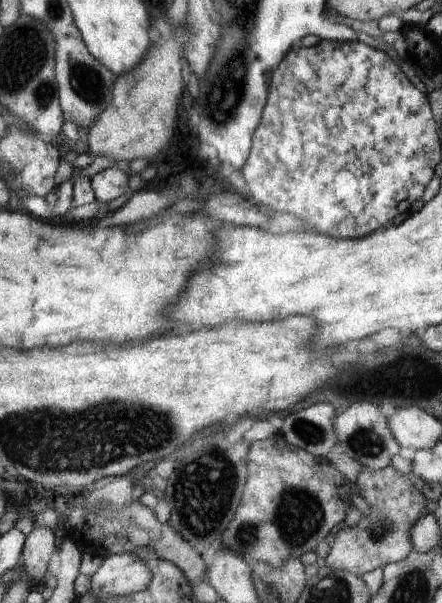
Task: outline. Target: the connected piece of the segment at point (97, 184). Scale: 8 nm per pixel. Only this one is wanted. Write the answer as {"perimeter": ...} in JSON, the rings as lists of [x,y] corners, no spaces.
{"perimeter":[[[117,167],[98,172],[91,178],[95,198],[104,203],[129,194],[128,179],[129,177]]]}

